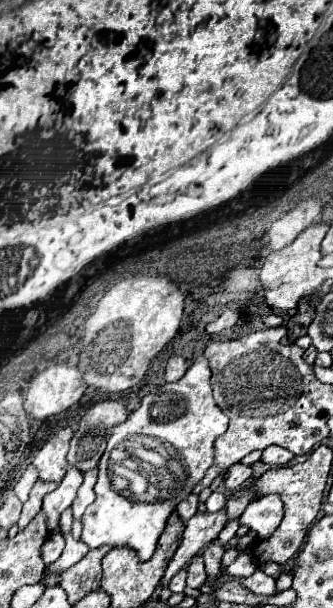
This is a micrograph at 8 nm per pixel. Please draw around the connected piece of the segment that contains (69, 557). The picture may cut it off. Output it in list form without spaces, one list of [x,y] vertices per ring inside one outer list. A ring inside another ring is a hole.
[[[66,534],[64,538],[66,538],[66,548],[64,548],[62,556],[50,568],[46,568],[46,572],[64,572],[68,566],[76,564],[82,556],[86,556],[90,552],[90,548],[84,542],[72,540],[70,534]]]

